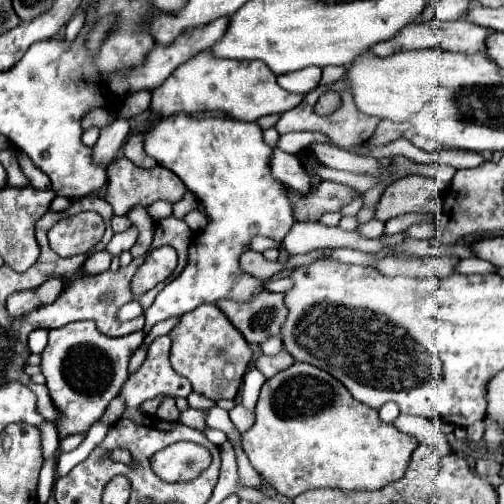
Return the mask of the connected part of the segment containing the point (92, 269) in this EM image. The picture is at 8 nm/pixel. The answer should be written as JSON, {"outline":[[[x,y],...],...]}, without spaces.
{"outline":[[[107,250],[95,252],[95,254],[91,254],[91,256],[85,260],[85,264],[83,264],[83,268],[79,270],[79,274],[81,274],[81,276],[95,276],[95,274],[101,274],[101,272],[109,270],[111,260],[113,260],[113,256],[111,256]]]}

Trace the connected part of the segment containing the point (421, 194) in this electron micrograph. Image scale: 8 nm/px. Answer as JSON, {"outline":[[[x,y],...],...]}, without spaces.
{"outline":[[[405,176],[389,184],[379,200],[375,218],[385,222],[401,214],[437,214],[447,186],[433,176]]]}

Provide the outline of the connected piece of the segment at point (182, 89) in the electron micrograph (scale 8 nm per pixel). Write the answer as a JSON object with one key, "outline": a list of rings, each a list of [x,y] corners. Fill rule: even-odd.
{"outline":[[[201,52],[181,64],[159,88],[153,90],[151,110],[159,116],[175,112],[213,112],[221,110],[231,118],[255,122],[267,114],[283,114],[303,102],[305,94],[291,94],[277,84],[277,76],[259,62],[249,60],[211,60],[207,52]],[[191,106],[195,108],[191,112]]]}

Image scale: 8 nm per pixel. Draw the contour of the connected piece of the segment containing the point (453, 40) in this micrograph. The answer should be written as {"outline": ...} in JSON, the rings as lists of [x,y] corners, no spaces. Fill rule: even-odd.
{"outline":[[[431,20],[431,22],[411,22],[405,28],[401,28],[401,32],[387,42],[379,42],[371,48],[373,54],[377,56],[391,56],[391,52],[401,52],[401,50],[417,50],[417,48],[437,48],[437,50],[449,50],[449,52],[465,52],[465,54],[475,54],[475,52],[483,52],[483,40],[489,34],[489,28],[477,26],[477,24],[469,24],[465,20],[455,20],[455,22],[439,22],[439,20]]]}

